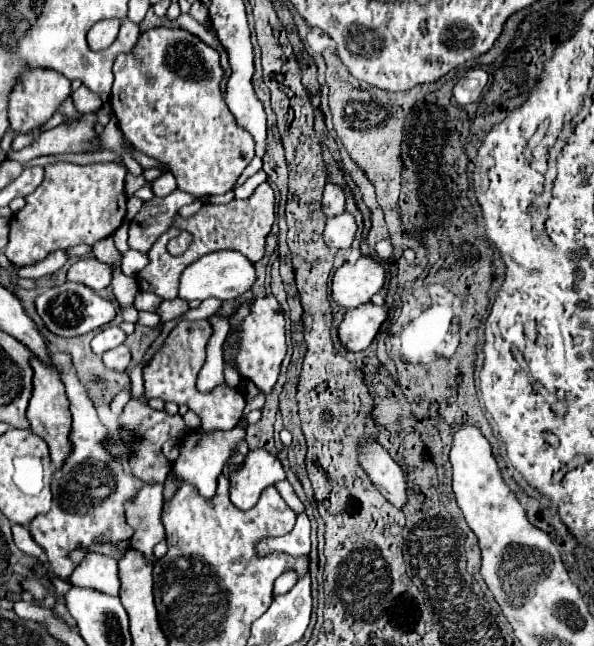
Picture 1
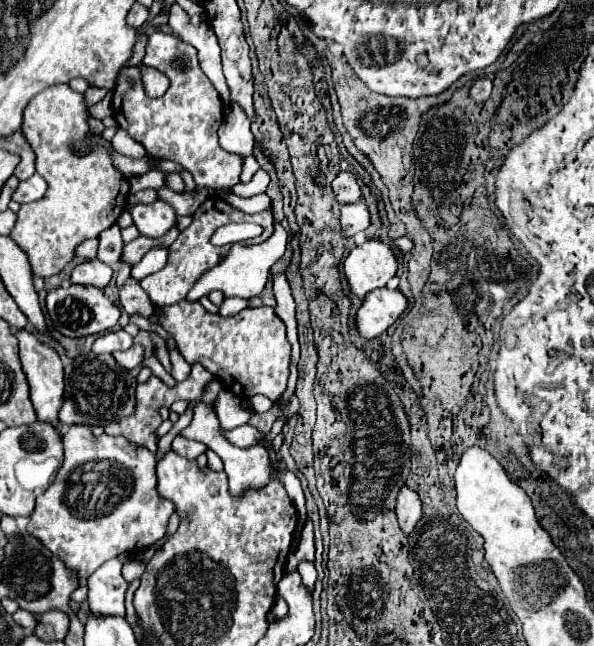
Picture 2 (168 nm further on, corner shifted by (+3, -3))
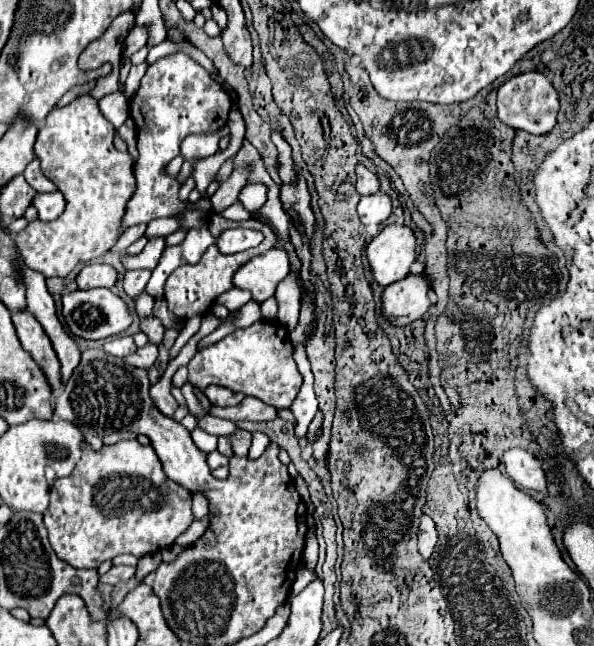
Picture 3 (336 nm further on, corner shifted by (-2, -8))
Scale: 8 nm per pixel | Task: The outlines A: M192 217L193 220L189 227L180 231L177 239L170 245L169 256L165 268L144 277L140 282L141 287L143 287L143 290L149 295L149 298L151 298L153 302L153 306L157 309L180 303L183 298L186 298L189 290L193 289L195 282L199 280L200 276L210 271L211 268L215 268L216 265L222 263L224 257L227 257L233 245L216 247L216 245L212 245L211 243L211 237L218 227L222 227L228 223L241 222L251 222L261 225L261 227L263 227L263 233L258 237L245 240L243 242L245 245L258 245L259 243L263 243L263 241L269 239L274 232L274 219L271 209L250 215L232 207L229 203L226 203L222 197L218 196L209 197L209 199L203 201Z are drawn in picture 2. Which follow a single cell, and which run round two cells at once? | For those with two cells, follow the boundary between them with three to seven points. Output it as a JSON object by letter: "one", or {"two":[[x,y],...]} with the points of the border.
{"A":"one"}

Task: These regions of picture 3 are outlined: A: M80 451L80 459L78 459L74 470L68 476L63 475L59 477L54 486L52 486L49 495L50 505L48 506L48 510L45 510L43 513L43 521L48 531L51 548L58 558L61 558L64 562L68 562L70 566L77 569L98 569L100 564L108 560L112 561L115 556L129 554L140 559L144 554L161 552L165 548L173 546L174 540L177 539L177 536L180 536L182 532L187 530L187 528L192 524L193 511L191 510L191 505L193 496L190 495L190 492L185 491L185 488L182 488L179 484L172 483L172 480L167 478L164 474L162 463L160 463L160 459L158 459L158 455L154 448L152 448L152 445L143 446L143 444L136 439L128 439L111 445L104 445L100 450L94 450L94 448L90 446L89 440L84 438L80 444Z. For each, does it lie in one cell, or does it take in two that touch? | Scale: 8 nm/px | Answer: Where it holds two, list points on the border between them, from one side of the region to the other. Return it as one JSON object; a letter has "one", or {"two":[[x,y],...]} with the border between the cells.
{"A":"one"}

